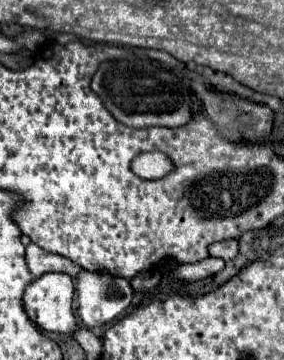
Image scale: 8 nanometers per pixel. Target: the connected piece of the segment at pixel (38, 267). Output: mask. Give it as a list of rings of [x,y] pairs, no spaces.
[[[30,243],[26,247],[26,265],[28,265],[28,269],[30,269],[34,279],[44,275],[44,273],[48,273],[48,271],[68,273],[72,279],[76,279],[76,275],[82,271],[82,267],[72,263],[70,259],[64,259],[64,257],[60,257],[56,253],[48,253],[48,251],[40,249],[34,243]]]

